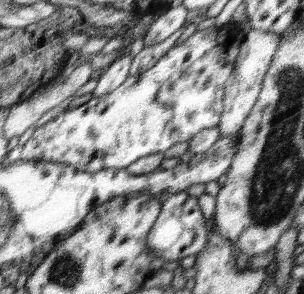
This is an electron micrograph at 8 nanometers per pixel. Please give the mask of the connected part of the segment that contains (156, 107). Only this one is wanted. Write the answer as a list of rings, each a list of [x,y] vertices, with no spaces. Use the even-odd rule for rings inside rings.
[[[228,23],[222,27],[212,27],[207,30],[193,33],[181,44],[174,45],[166,54],[164,54],[152,68],[146,70],[137,78],[128,77],[116,90],[105,94],[101,97],[92,97],[88,102],[74,108],[73,110],[65,109],[55,118],[43,126],[37,127],[30,139],[23,145],[21,159],[25,161],[48,161],[50,164],[74,166],[76,169],[84,172],[99,173],[104,169],[125,169],[126,166],[134,164],[139,158],[148,157],[151,154],[163,153],[178,142],[189,141],[194,134],[198,134],[204,128],[212,128],[219,124],[223,114],[223,96],[226,92],[226,84],[232,69],[234,68],[239,50],[240,43],[246,38],[246,33],[238,28],[238,24]]]

